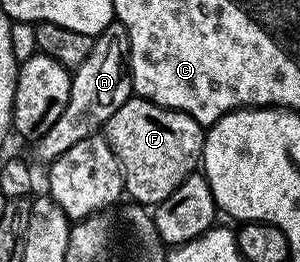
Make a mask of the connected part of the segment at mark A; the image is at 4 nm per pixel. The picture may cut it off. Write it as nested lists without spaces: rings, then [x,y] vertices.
[[[116,22],[109,24],[107,30],[103,30],[101,35],[94,39],[91,54],[87,54],[87,62],[80,64],[72,73],[72,77],[71,98],[67,102],[67,110],[63,110],[59,122],[55,122],[55,126],[51,126],[51,130],[47,130],[47,134],[38,138],[35,144],[75,146],[75,142],[83,142],[83,138],[104,129],[111,114],[115,114],[115,110],[119,110],[119,106],[123,106],[123,102],[127,102],[134,95],[133,78],[129,74],[129,39],[125,27]]]

